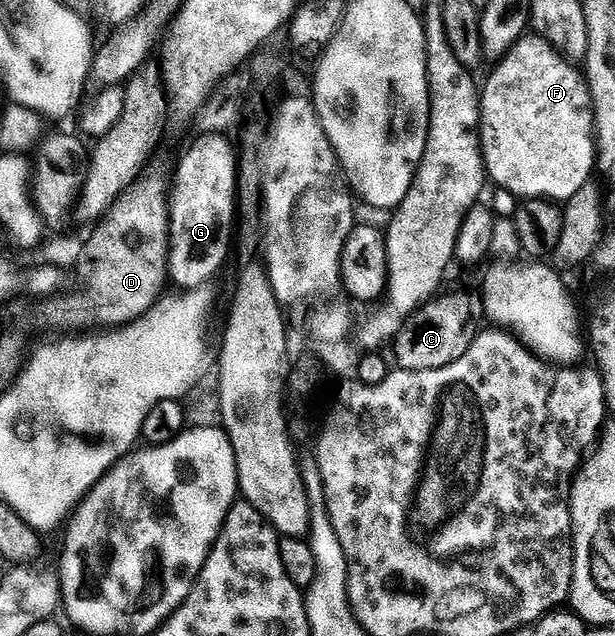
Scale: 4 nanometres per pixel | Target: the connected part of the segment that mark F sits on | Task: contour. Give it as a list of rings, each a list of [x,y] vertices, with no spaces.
[[[539,34],[525,35],[519,40],[503,60],[495,65],[492,77],[482,84],[482,95],[480,97],[480,148],[484,151],[484,167],[491,183],[497,189],[510,191],[517,198],[531,198],[533,200],[551,200],[553,202],[567,202],[572,195],[577,194],[584,184],[593,179],[596,167],[596,141],[594,139],[594,117],[592,115],[592,95],[588,93],[585,77],[575,69],[561,53],[557,52],[547,40],[543,40]]]

